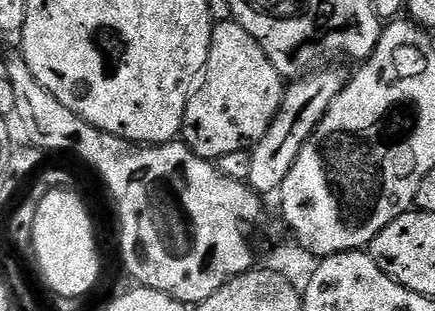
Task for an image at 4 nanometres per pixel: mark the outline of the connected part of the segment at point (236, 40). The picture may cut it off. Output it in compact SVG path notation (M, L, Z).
M237 21L215 26L210 42L210 56L200 86L191 94L182 122L181 142L192 149L201 159L217 161L228 153L253 148L268 133L269 126L277 117L284 92L284 76L268 61L264 49Z

